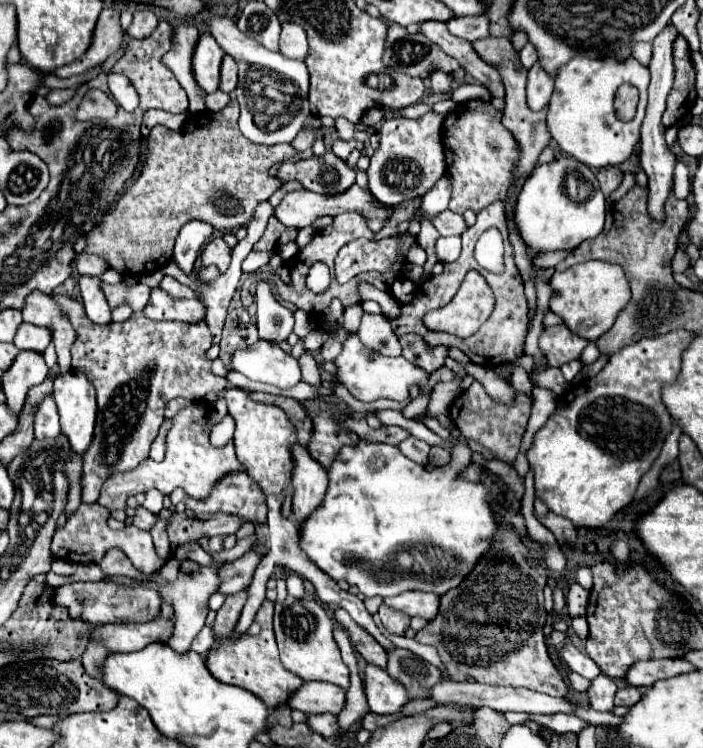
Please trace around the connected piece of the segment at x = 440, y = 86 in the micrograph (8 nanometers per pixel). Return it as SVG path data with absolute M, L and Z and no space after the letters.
M432 70L430 88L434 94L450 94L452 92L452 76L442 70Z

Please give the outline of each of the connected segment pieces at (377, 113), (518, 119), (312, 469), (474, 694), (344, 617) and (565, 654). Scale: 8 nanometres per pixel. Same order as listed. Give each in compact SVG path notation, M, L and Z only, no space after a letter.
M374 107L368 110L362 117L362 121L368 126L375 127L384 118L384 110L381 107Z
M486 36L486 38L480 38L480 40L474 40L472 42L474 50L478 52L478 56L488 62L490 66L494 66L500 76L502 76L502 82L506 86L506 108L504 108L504 116L502 116L502 124L510 130L510 134L514 136L514 140L518 142L520 146L520 156L514 164L514 176L512 176L512 182L508 186L508 192L506 192L506 200L504 200L504 206L506 206L506 212L510 214L510 218L514 220L514 204L512 204L512 196L516 192L516 182L520 178L526 178L534 166L538 164L538 156L540 152L548 146L550 142L550 134L546 130L546 116L544 112L532 112L526 104L526 80L528 80L528 70L520 64L520 58L518 58L518 52L512 48L512 42L510 38L496 38L496 36Z
M302 444L292 446L292 456L294 456L292 512L294 518L302 522L322 502L324 492L328 488L328 474L326 468L320 466L320 462L316 462L310 456L308 448L302 448Z
M442 680L436 686L430 688L428 694L434 702L438 704L468 704L468 706L488 706L494 708L498 712L526 712L526 714L556 714L556 712L568 712L574 714L582 720L586 720L588 724L602 724L602 726L614 726L618 724L618 716L610 714L610 712L596 712L594 708L578 708L572 706L570 700L566 698L552 698L540 692L532 692L528 688L496 688L496 686L484 686L478 682L450 682L450 680Z
M336 608L332 612L334 620L348 632L350 640L352 640L352 646L360 652L360 656L366 660L366 662L374 662L378 666L386 666L386 650L370 636L366 634L366 630L362 626L358 626L350 614L346 614L346 610L342 608Z
M566 644L566 646L560 650L560 656L562 656L562 660L570 666L570 670L578 672L578 674L584 676L584 678L594 678L594 676L598 676L598 672L600 672L600 668L596 666L596 662L594 662L590 656L586 656L584 652L580 652L574 644Z

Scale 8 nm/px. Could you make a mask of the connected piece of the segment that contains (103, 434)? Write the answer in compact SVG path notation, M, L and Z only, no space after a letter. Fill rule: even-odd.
M68 296L54 298L60 302L62 312L70 318L76 340L72 344L72 372L82 372L98 394L98 426L94 434L94 442L90 450L84 454L84 468L82 468L82 500L84 502L96 502L98 490L102 488L102 482L112 472L132 470L138 466L150 450L150 444L158 436L158 428L164 420L164 408L166 404L176 398L188 398L192 402L202 400L206 394L222 394L228 388L226 378L214 376L210 372L210 362L204 358L206 348L212 346L210 342L210 330L204 320L188 324L188 322L158 322L146 318L142 312L134 312L126 322L108 322L108 324L94 324L86 318L84 306Z

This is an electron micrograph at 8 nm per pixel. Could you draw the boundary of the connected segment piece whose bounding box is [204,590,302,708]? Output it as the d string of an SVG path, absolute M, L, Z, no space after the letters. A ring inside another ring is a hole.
M248 590L228 594L222 608L216 612L216 620L212 626L216 642L204 658L206 668L210 670L210 674L216 680L220 680L224 684L240 686L240 688L256 694L268 708L274 708L280 702L286 702L288 694L292 694L302 684L302 678L298 678L292 672L286 672L280 658L278 658L278 646L276 646L276 638L274 638L274 630L272 630L272 616L274 616L274 602L272 600L266 598L262 602L260 610L256 612L254 622L260 624L260 628L262 628L260 634L256 634L256 636L252 636L248 632L236 634L238 616L240 616L246 600L248 600Z

